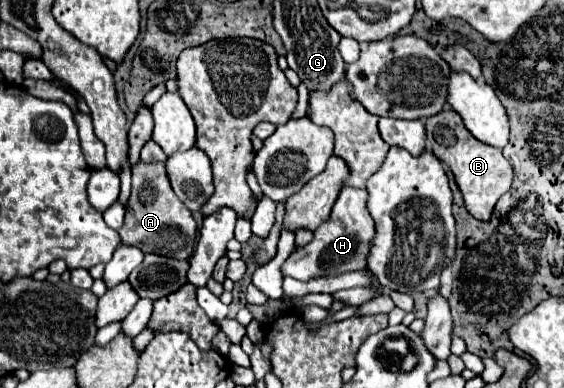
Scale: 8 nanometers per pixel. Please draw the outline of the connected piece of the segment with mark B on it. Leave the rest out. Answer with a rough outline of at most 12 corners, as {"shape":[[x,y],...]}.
{"shape":[[453,110],[425,120],[427,148],[455,174],[467,210],[489,220],[511,162],[471,138]]}

